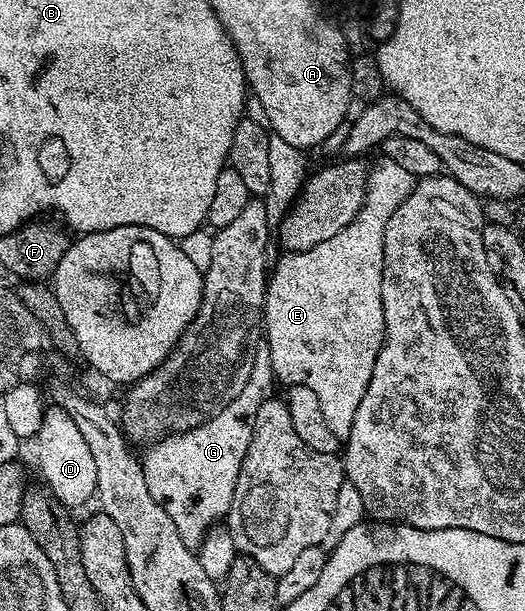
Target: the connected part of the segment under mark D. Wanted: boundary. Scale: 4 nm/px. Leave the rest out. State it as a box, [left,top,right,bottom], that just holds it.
[35,407,98,507]

